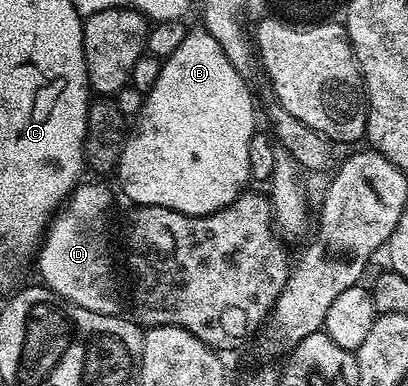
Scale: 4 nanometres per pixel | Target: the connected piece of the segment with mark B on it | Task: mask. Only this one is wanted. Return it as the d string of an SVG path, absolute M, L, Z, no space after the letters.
M203 29L187 30L184 41L180 41L180 49L176 49L176 53L172 53L164 60L160 69L160 77L156 77L156 85L152 85L152 89L145 92L142 111L136 119L138 124L135 125L134 131L132 127L126 136L125 143L122 144L116 178L118 178L119 185L122 186L123 193L134 202L134 205L138 207L167 207L185 215L211 215L224 209L229 203L237 201L239 195L247 190L246 183L251 182L248 169L248 145L256 134L254 99L250 96L250 87L246 83L249 82L235 69L232 61L228 61L224 49L220 49L220 41L216 41L216 37L212 37L212 34Z

